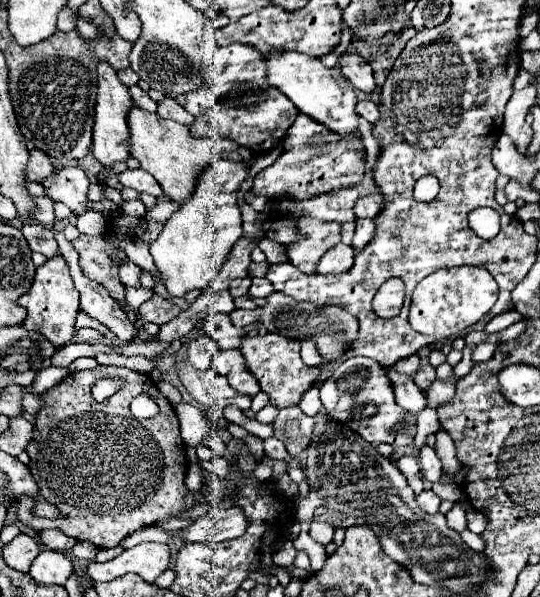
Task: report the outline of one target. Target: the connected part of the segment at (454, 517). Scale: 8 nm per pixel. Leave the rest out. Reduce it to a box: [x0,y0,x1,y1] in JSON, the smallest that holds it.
[445,503,467,533]

